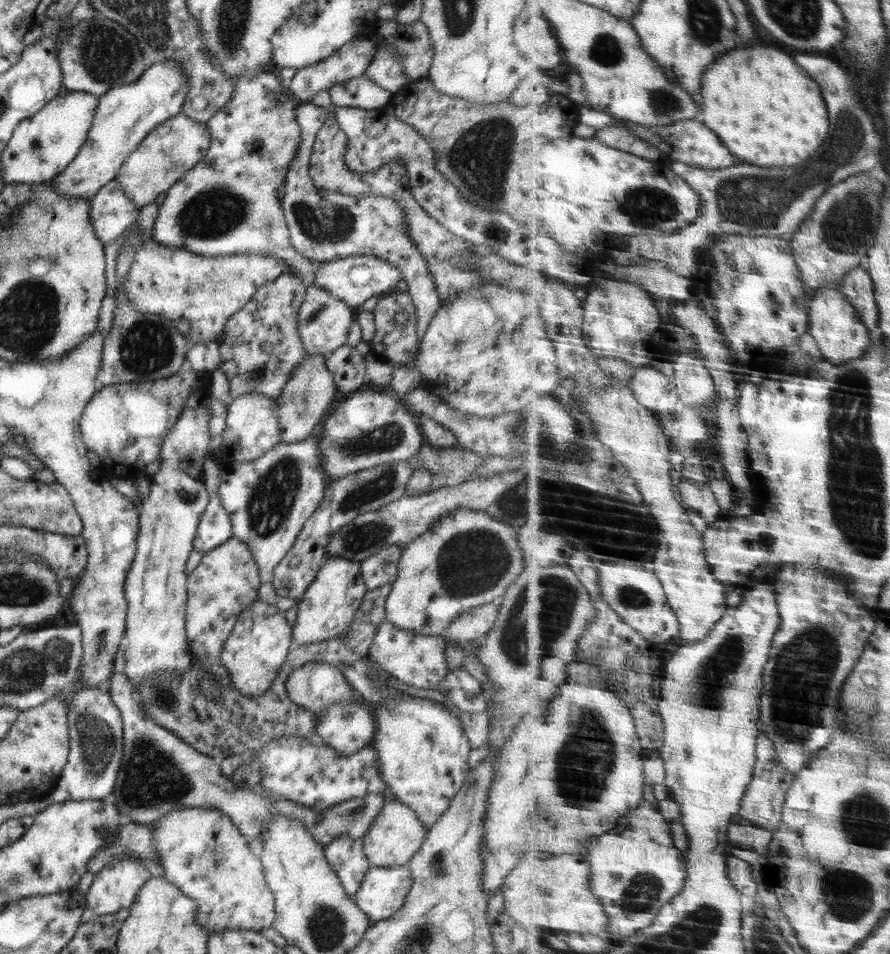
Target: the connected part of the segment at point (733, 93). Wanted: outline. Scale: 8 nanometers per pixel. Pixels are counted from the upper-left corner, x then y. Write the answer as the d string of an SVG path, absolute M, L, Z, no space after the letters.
M754 46L726 54L710 68L704 80L706 104L703 104L703 110L706 110L706 124L714 128L714 132L720 134L730 150L744 162L766 167L788 167L810 160L829 139L831 120L825 93L819 83L806 72L790 54L774 46Z

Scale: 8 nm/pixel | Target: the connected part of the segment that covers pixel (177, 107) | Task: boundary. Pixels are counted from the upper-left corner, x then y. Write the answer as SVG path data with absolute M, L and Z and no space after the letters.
M165 60L147 67L136 82L112 88L98 97L92 126L86 143L74 160L51 181L53 188L71 198L91 199L105 184L114 180L121 164L165 120L178 116L190 90L188 74L179 60Z

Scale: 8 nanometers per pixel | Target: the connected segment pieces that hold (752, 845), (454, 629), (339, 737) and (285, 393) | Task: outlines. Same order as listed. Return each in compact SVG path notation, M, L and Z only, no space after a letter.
M731 824L729 838L736 847L752 849L767 857L770 852L770 844L774 840L775 834L764 827L752 824Z
M496 601L462 612L452 620L446 638L453 644L482 639L496 623L498 610L499 604Z
M334 703L315 721L321 744L333 748L341 756L371 746L375 737L375 715L370 703Z
M307 354L307 357L294 369L280 396L276 398L280 438L284 443L297 443L306 440L320 418L328 414L328 408L337 392L332 373L326 368L322 354Z

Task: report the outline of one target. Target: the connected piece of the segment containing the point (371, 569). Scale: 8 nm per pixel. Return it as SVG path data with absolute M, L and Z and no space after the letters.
M388 545L374 556L361 561L360 569L366 589L375 590L396 581L401 548L400 545Z

